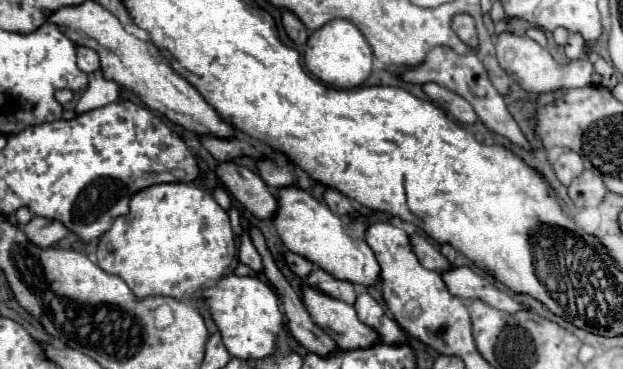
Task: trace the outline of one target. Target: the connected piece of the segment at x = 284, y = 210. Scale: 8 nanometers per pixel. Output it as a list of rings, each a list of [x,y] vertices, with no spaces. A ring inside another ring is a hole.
[[[296,186],[278,188],[276,200],[278,200],[278,210],[272,218],[272,224],[288,250],[308,258],[312,264],[320,266],[332,276],[338,276],[340,280],[350,280],[354,284],[364,284],[364,286],[378,282],[380,268],[374,258],[374,252],[364,242],[364,238],[358,236],[352,228],[348,228],[340,216],[330,212],[326,204],[322,204],[310,192],[300,190]]]

